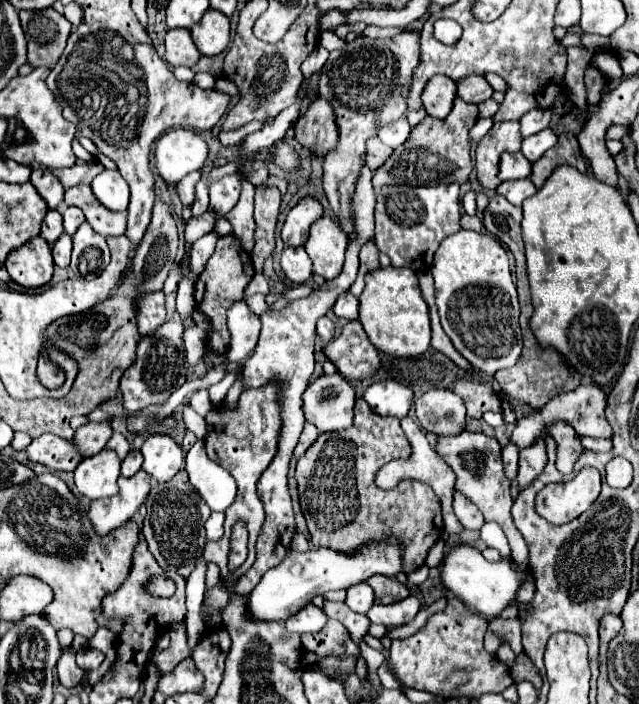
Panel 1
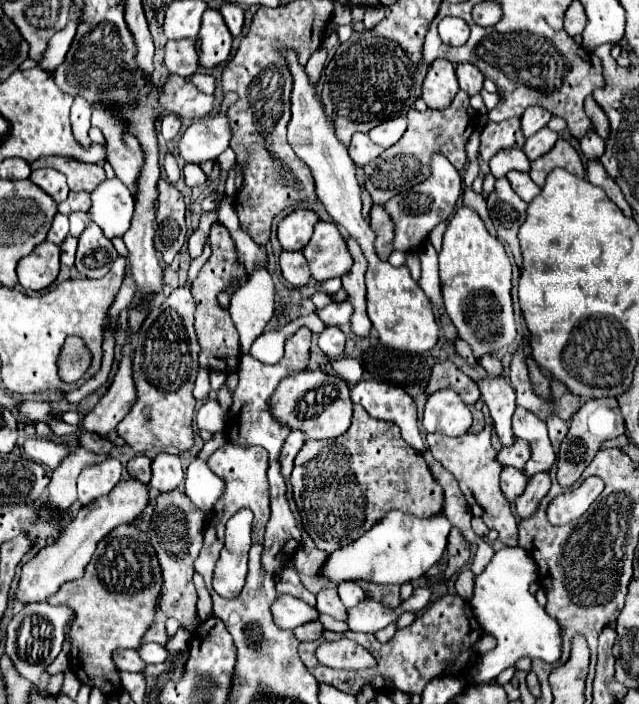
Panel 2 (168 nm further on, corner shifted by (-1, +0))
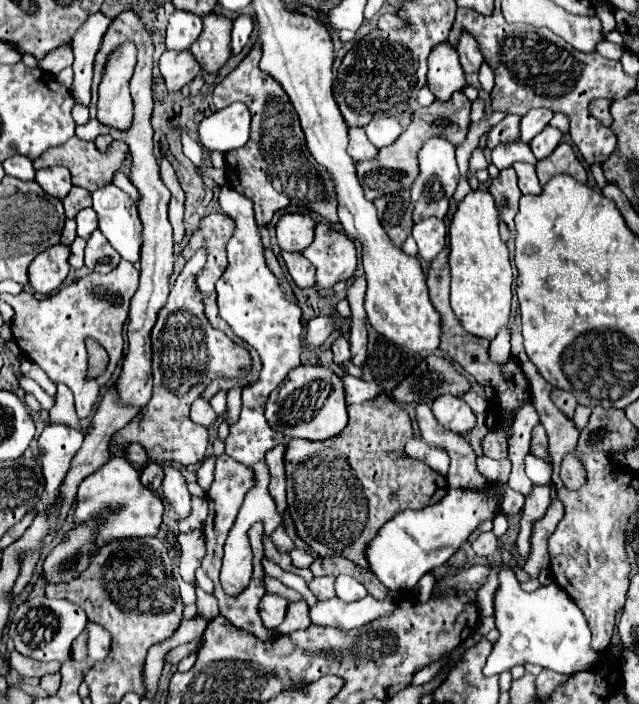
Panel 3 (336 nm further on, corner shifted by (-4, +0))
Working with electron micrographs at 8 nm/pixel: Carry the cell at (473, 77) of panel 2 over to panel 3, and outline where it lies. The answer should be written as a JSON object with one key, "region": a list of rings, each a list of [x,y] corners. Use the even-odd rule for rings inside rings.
{"region":[[[463,35],[463,39],[459,41],[459,47],[457,47],[457,53],[459,53],[459,61],[461,61],[461,67],[465,73],[477,73],[481,63],[483,63],[483,55],[475,43],[475,39],[471,39],[471,35]]]}

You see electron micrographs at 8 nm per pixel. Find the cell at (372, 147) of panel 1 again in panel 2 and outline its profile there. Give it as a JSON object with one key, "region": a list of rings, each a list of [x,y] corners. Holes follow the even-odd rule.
{"region":[[[356,133],[356,135],[352,135],[350,147],[348,147],[350,159],[352,159],[356,165],[360,165],[360,167],[364,167],[364,165],[368,165],[370,161],[374,161],[382,151],[384,151],[384,147],[372,143],[366,133]]]}

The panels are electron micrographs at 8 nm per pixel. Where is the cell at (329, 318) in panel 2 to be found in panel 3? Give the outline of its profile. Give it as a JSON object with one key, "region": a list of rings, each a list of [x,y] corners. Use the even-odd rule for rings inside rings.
{"region":[[[319,315],[311,319],[307,325],[307,337],[305,337],[307,349],[317,349],[333,333],[335,325],[337,325],[335,315]]]}

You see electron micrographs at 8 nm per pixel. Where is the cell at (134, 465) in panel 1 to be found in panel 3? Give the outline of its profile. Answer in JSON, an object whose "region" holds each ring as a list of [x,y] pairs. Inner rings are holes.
{"region":[[[147,463],[143,467],[143,471],[141,471],[141,483],[147,489],[155,491],[161,485],[161,479],[163,479],[163,471],[161,471],[161,467],[157,463]]]}

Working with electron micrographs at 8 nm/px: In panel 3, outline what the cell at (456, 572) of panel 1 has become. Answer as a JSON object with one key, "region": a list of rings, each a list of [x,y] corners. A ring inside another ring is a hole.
{"region":[[[501,567],[499,587],[493,597],[493,619],[499,629],[499,639],[493,643],[493,651],[483,667],[485,677],[501,675],[503,671],[511,671],[515,665],[523,663],[573,675],[595,667],[601,659],[599,651],[589,649],[591,631],[583,619],[583,613],[575,607],[575,603],[571,603],[571,597],[557,587],[557,583],[549,583],[533,593],[527,593],[521,589],[515,571]]]}

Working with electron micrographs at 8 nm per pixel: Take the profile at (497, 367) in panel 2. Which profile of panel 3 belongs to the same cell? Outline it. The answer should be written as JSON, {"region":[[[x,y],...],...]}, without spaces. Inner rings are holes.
{"region":[[[507,327],[499,331],[499,335],[491,341],[489,345],[489,359],[497,365],[503,365],[505,361],[511,359],[511,345],[509,345],[509,331]]]}

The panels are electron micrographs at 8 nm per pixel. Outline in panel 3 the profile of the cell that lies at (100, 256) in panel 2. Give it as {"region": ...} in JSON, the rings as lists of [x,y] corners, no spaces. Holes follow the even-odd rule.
{"region":[[[95,229],[91,233],[91,237],[87,239],[85,267],[89,267],[91,271],[97,271],[97,273],[109,273],[115,269],[115,265],[119,265],[119,261],[121,261],[121,255],[107,243],[103,233],[99,229]]]}

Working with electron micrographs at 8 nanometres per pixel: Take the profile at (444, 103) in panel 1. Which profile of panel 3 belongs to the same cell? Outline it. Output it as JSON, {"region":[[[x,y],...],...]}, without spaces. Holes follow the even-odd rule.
{"region":[[[441,43],[431,55],[429,55],[429,73],[427,73],[427,87],[431,93],[439,99],[451,99],[455,91],[461,91],[467,87],[465,73],[459,65],[457,51],[453,47],[447,47],[447,43]]]}

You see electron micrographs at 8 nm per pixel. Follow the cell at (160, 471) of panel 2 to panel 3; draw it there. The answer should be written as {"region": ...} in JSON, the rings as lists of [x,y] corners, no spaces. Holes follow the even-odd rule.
{"region":[[[165,465],[163,467],[163,497],[175,507],[175,511],[179,513],[179,517],[187,517],[191,513],[191,495],[187,491],[187,483],[185,477],[181,475],[181,471],[175,465]]]}

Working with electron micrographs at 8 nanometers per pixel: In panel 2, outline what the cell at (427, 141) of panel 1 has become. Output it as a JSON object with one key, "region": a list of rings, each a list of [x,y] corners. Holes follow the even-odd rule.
{"region":[[[458,91],[456,99],[450,103],[450,107],[438,111],[428,109],[424,113],[412,109],[408,111],[408,129],[402,135],[400,143],[388,147],[378,159],[364,165],[364,189],[370,193],[374,203],[386,203],[400,191],[406,191],[418,183],[422,183],[430,175],[430,155],[434,151],[444,153],[450,163],[462,171],[466,163],[466,141],[478,127],[480,115],[470,105],[470,97],[464,91]]]}

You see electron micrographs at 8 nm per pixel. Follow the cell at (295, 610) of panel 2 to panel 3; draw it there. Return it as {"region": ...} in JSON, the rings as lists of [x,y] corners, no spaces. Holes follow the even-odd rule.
{"region":[[[267,593],[263,597],[263,603],[259,605],[259,613],[261,613],[261,619],[263,619],[265,627],[277,629],[283,623],[285,615],[287,615],[287,607],[289,607],[287,599]]]}

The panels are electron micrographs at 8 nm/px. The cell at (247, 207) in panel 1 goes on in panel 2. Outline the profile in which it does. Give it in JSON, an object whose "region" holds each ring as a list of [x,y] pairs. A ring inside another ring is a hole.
{"region":[[[256,269],[252,279],[242,285],[230,301],[230,315],[240,333],[242,355],[250,351],[252,341],[264,331],[274,315],[274,283],[266,269]],[[266,279],[266,281],[252,281]]]}

